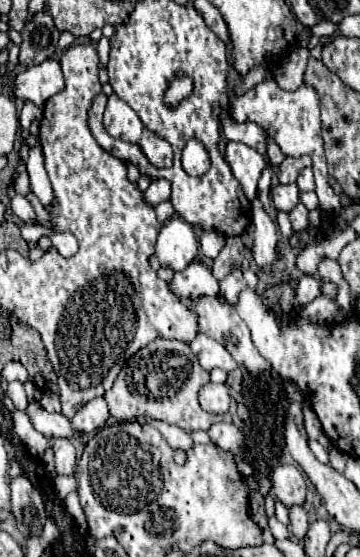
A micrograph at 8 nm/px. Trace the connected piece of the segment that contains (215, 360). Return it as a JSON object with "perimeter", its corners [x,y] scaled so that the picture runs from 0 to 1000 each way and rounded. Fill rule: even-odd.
{"perimeter":[[[553,598],[531,616],[525,616],[531,630],[542,630],[553,652],[564,662],[586,666],[597,659],[614,659],[625,666],[647,666],[658,662],[658,652],[647,648],[647,641],[636,637],[636,630],[614,619],[614,616],[597,616],[597,609]]]}

